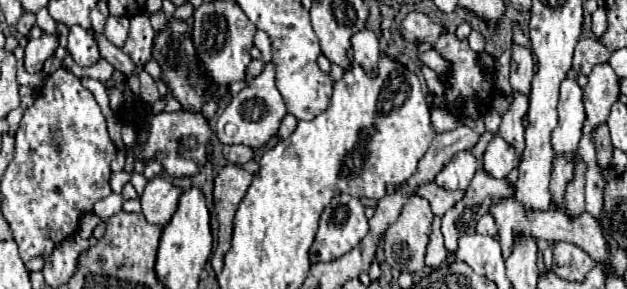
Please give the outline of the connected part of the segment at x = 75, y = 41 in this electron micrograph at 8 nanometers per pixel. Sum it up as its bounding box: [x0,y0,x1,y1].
[67,25,101,67]

